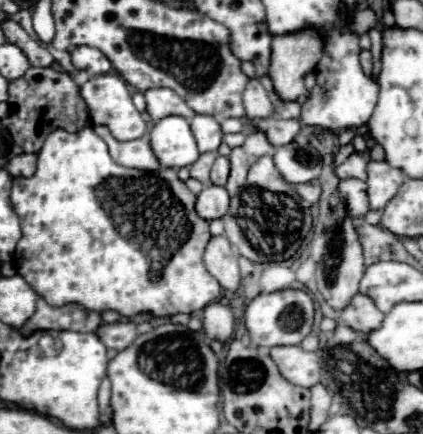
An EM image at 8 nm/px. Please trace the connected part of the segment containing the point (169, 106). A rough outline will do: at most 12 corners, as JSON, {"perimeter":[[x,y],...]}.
{"perimeter":[[148,89],[146,111],[152,121],[168,115],[196,115],[170,89]]}

